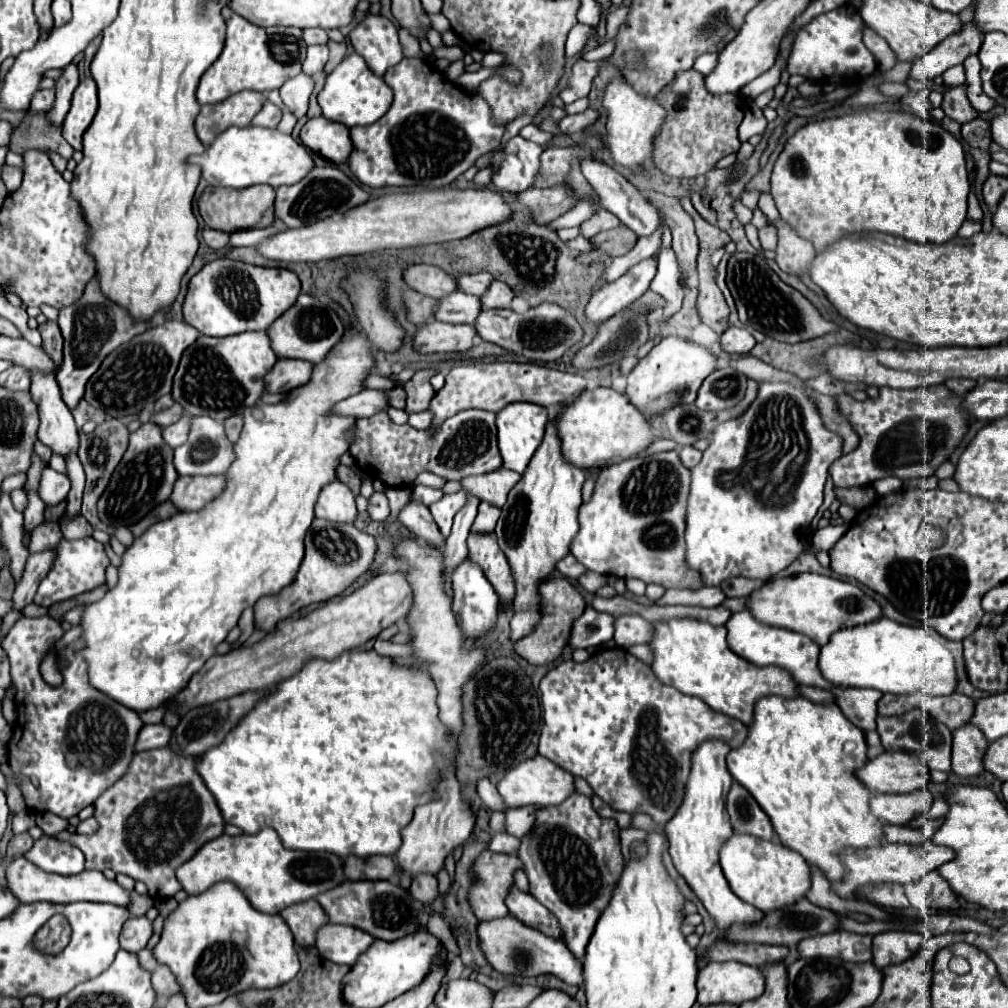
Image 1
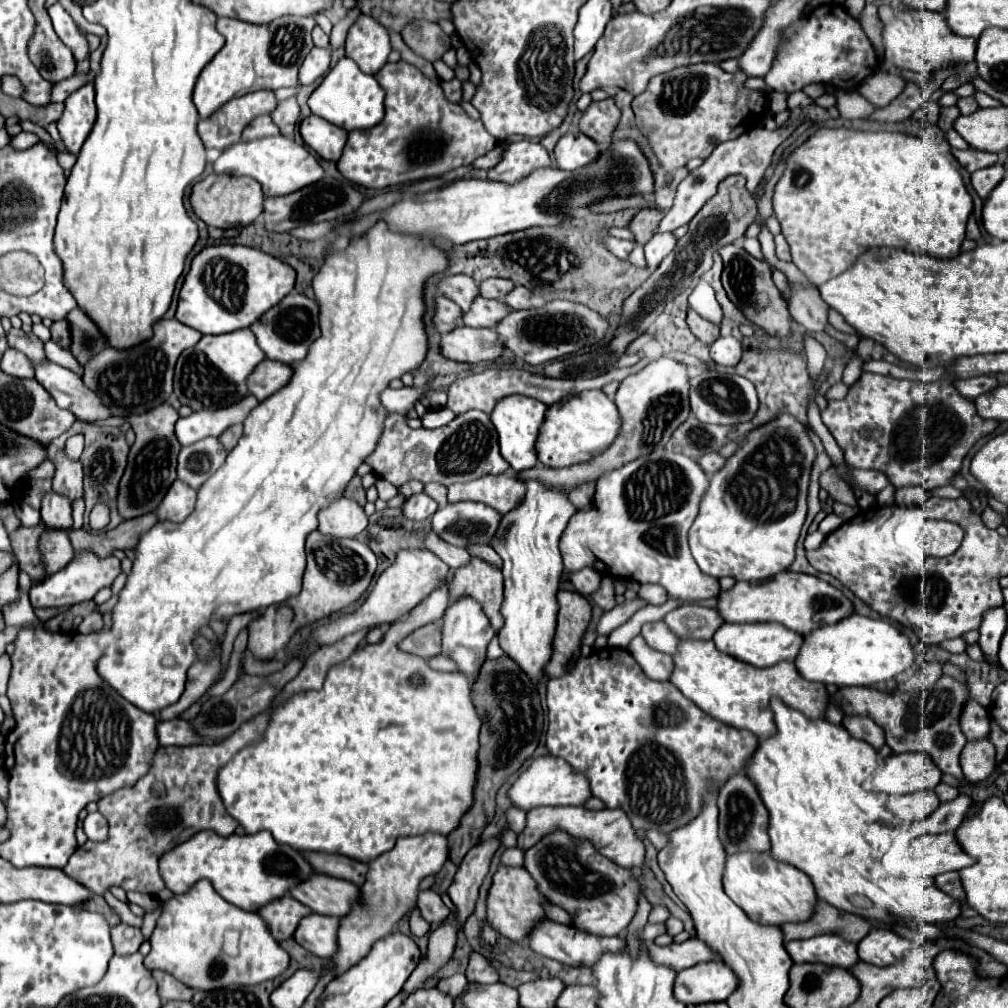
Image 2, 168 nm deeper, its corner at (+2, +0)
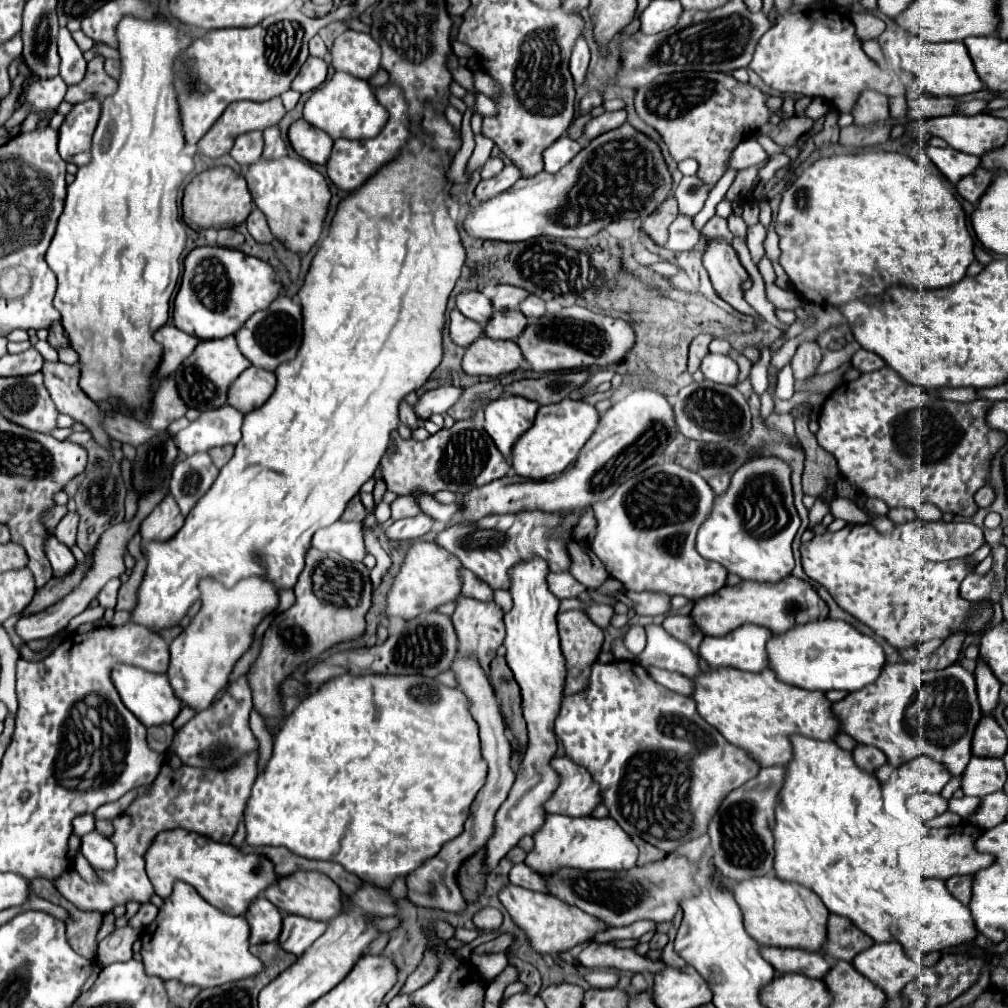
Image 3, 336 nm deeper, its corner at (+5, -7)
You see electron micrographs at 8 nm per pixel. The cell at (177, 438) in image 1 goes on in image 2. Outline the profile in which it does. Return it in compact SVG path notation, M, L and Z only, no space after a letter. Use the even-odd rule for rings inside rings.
M249 395L245 401L239 401L239 405L231 405L229 409L219 409L219 411L195 411L189 417L181 417L175 423L175 435L181 445L193 445L195 441L203 437L219 437L229 425L233 423L243 423L243 419L249 415L249 411L257 405L259 401Z

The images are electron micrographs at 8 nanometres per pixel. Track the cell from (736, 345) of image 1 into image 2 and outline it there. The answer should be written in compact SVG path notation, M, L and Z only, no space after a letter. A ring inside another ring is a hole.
M727 335L727 337L719 337L715 343L709 345L711 349L711 359L717 363L717 365L737 365L741 355L743 355L743 345L739 339L735 339L733 335Z

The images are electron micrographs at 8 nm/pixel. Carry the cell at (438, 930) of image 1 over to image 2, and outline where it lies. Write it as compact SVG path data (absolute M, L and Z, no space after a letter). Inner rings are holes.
M475 951L469 953L469 961L465 974L468 982L493 984L499 981L499 975L491 967L491 963Z

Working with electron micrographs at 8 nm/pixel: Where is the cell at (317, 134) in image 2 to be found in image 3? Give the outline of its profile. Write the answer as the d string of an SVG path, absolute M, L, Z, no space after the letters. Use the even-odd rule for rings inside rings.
M296 120L288 130L288 140L294 148L294 152L302 158L306 158L312 164L326 164L330 150L332 150L332 138L318 130L316 126L308 124L306 120Z

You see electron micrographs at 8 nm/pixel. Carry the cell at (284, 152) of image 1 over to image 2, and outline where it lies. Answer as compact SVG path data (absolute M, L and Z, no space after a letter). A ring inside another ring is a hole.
M285 135L261 137L261 139L229 145L213 163L213 171L221 175L231 175L231 177L251 177L261 183L263 193L267 197L293 193L323 177L323 167L317 163L315 155L305 145L297 145L291 137L285 137Z

